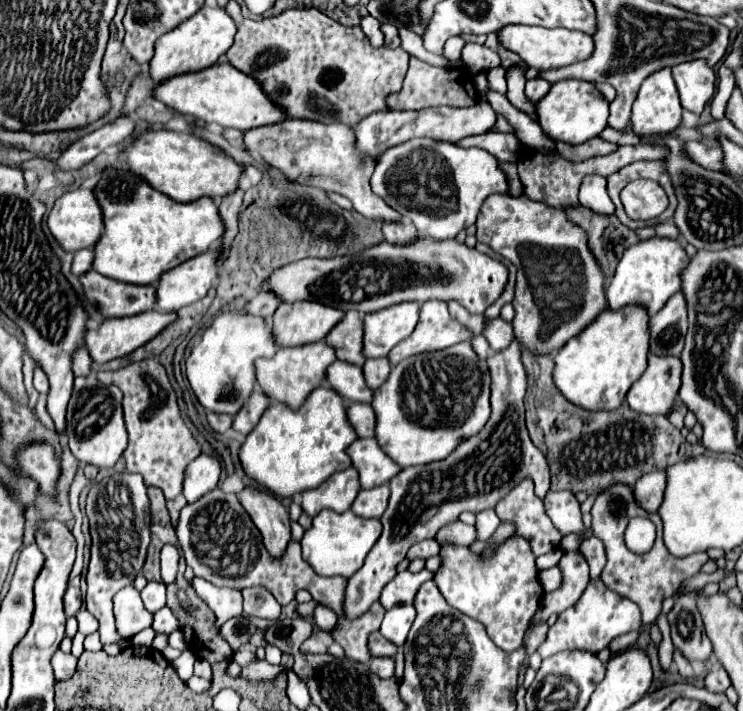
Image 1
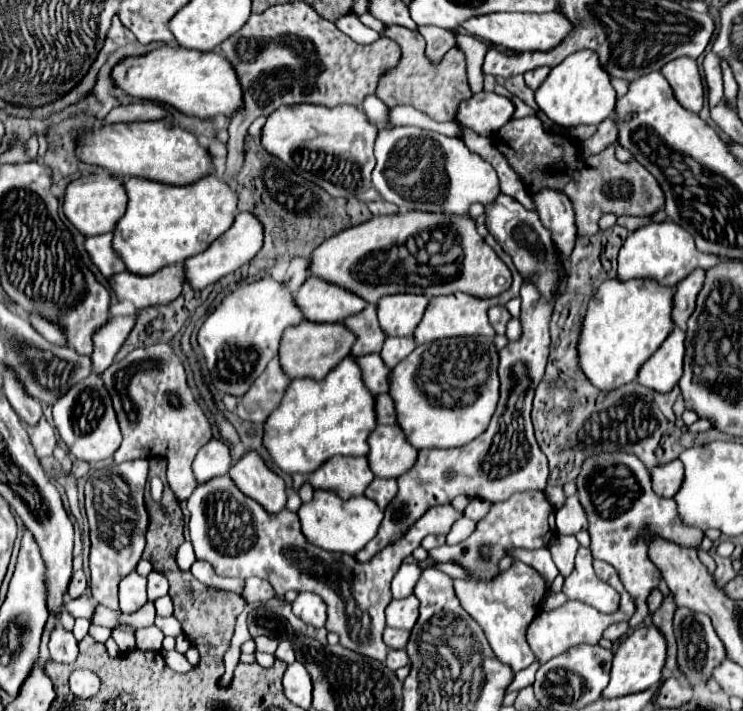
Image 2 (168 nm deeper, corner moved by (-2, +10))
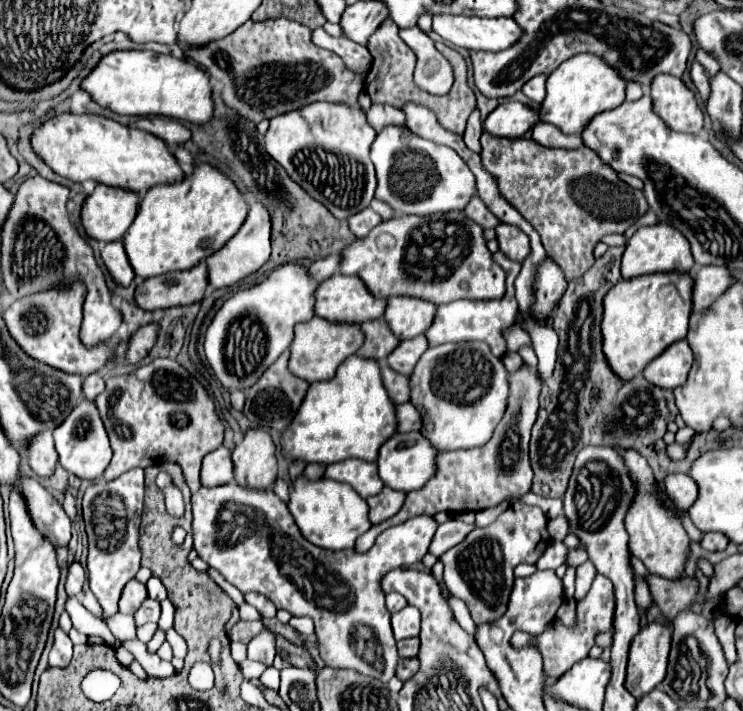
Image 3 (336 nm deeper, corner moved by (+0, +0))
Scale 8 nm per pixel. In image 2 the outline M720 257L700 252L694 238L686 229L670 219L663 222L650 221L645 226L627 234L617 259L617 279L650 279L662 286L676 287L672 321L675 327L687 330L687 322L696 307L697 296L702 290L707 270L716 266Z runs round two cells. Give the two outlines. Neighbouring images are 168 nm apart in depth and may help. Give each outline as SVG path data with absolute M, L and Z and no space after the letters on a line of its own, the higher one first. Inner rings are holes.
M670 219L663 222L650 221L645 226L627 234L617 259L617 279L650 279L658 281L662 286L676 287L695 268L709 270L716 266L720 257L700 252L696 248L694 238L686 229L678 226Z
M695 268L676 285L672 321L678 329L687 330L687 322L696 307L697 296L703 288L706 273L707 270L703 268Z

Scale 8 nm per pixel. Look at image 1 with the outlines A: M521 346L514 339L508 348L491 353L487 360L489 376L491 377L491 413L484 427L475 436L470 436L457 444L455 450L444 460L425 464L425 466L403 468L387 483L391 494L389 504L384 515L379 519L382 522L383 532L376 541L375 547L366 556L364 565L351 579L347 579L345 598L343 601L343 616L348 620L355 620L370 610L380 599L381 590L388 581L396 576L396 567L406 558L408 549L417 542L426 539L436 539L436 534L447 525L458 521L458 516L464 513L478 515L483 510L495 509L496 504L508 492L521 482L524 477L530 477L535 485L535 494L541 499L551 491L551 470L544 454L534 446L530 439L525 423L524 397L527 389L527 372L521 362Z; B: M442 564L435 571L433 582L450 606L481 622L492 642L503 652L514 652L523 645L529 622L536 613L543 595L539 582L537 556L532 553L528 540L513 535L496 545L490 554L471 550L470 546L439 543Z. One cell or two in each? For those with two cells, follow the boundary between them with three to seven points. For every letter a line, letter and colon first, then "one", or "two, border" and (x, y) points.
A: one
B: one

